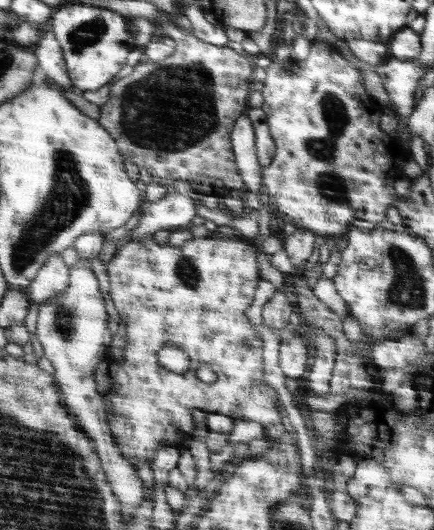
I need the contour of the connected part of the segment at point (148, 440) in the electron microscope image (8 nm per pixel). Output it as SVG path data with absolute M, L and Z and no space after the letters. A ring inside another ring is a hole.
M149 235L125 243L108 262L107 271L110 276L110 295L116 310L120 314L128 312L128 320L144 320L144 324L128 322L136 326L132 326L132 342L128 342L124 348L121 362L117 362L113 356L107 357L96 371L98 391L106 398L104 404L109 428L114 430L111 434L114 434L114 441L118 448L122 448L122 456L126 456L130 464L151 464L154 454L164 446L178 450L187 448L196 426L192 417L192 410L196 408L234 420L260 422L268 436L273 439L282 437L284 424L278 410L278 394L272 386L262 384L262 338L246 318L246 310L252 304L258 284L256 250L254 246L248 250L246 238L192 238L180 246L174 246L160 244L153 235ZM170 344L180 346L188 354L189 367L186 371L172 372L158 363L156 352ZM202 366L216 374L216 381L206 383L198 379L196 370Z

